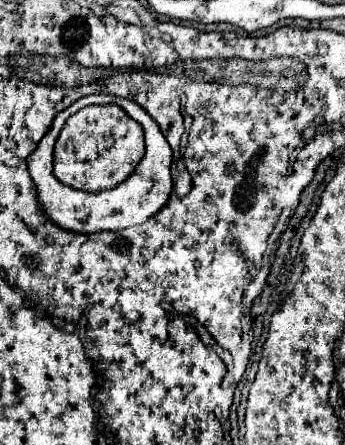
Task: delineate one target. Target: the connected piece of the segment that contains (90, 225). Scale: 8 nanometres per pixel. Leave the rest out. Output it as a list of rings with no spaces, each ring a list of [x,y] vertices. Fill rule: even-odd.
[[[96,93],[96,95],[78,99],[68,109],[64,109],[62,113],[56,115],[50,131],[42,137],[36,151],[28,157],[28,171],[30,171],[32,181],[36,183],[38,201],[42,205],[44,213],[52,219],[52,223],[56,223],[68,231],[74,231],[74,233],[98,233],[98,231],[120,231],[130,225],[140,225],[146,219],[150,219],[152,215],[156,215],[166,205],[166,201],[174,189],[174,181],[170,177],[170,163],[172,163],[172,149],[170,149],[168,141],[164,139],[158,123],[144,109],[140,109],[130,99]],[[108,103],[116,103],[118,107],[122,107],[128,113],[128,117],[132,117],[134,121],[138,121],[142,125],[144,135],[146,135],[146,153],[144,153],[142,161],[138,163],[134,173],[130,177],[126,177],[120,185],[116,185],[114,189],[100,191],[100,193],[84,193],[80,189],[72,189],[72,187],[60,183],[52,173],[52,151],[54,151],[54,143],[56,143],[66,119],[86,105],[108,105]]]

